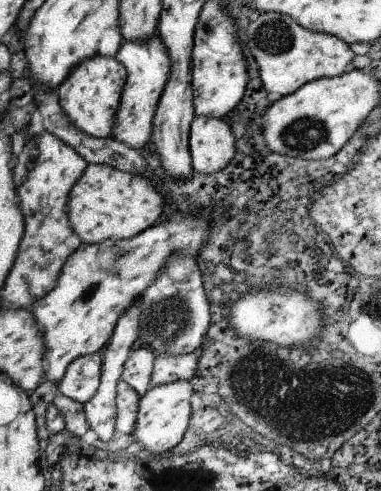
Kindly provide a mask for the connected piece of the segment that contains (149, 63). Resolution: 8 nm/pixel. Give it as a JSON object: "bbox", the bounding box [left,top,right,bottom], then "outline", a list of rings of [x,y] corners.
{"bbox":[113,34,173,150],"outline":[[[153,34],[147,42],[129,42],[123,40],[121,50],[117,50],[115,60],[119,60],[129,72],[129,82],[125,82],[125,92],[121,94],[121,110],[117,114],[117,124],[113,130],[113,140],[123,142],[133,150],[141,150],[153,138],[153,122],[157,116],[157,106],[169,84],[169,74],[173,66],[169,62],[169,54],[163,48],[159,34]]]}

